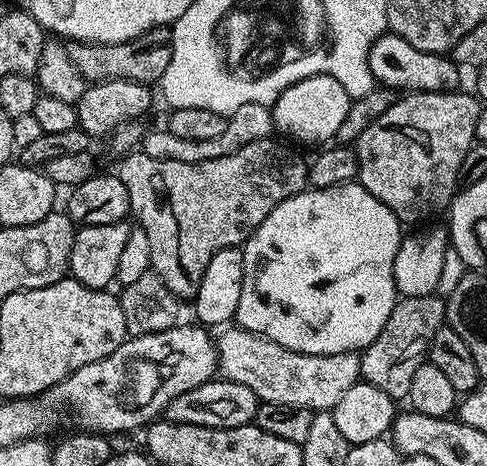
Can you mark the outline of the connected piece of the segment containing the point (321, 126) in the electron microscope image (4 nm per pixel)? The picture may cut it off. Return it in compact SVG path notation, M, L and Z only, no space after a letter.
M325 73L313 75L288 87L272 103L274 129L280 135L285 134L299 142L318 143L317 145L330 143L343 124L352 101L353 98L335 78Z

